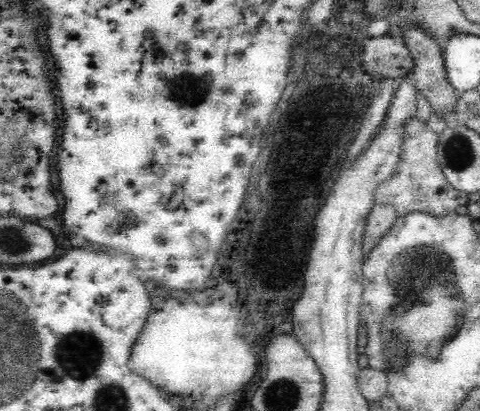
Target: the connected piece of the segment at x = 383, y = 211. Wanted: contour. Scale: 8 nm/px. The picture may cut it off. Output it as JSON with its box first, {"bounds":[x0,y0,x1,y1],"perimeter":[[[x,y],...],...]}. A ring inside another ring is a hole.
{"bounds":[362,204,397,256],"perimeter":[[[377,204],[370,211],[363,231],[362,251],[364,256],[379,244],[379,240],[395,224],[397,212],[388,204]]]}

